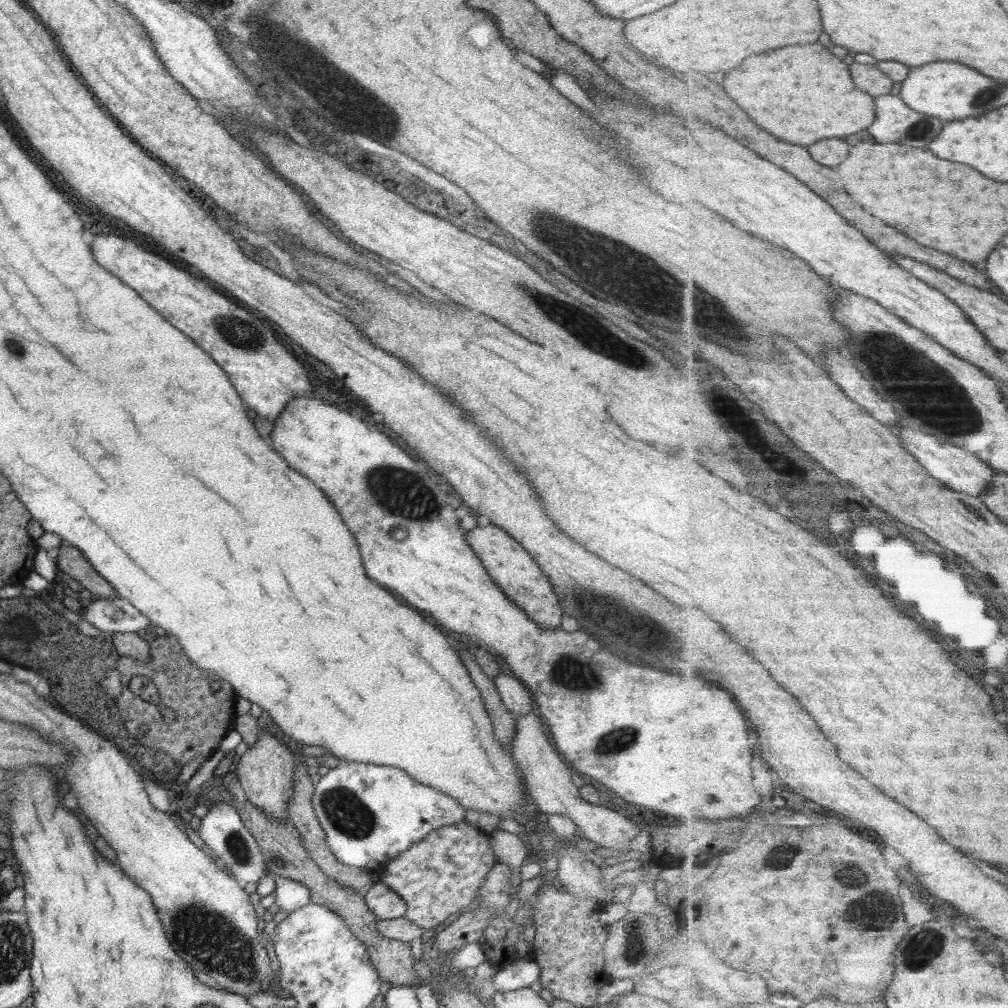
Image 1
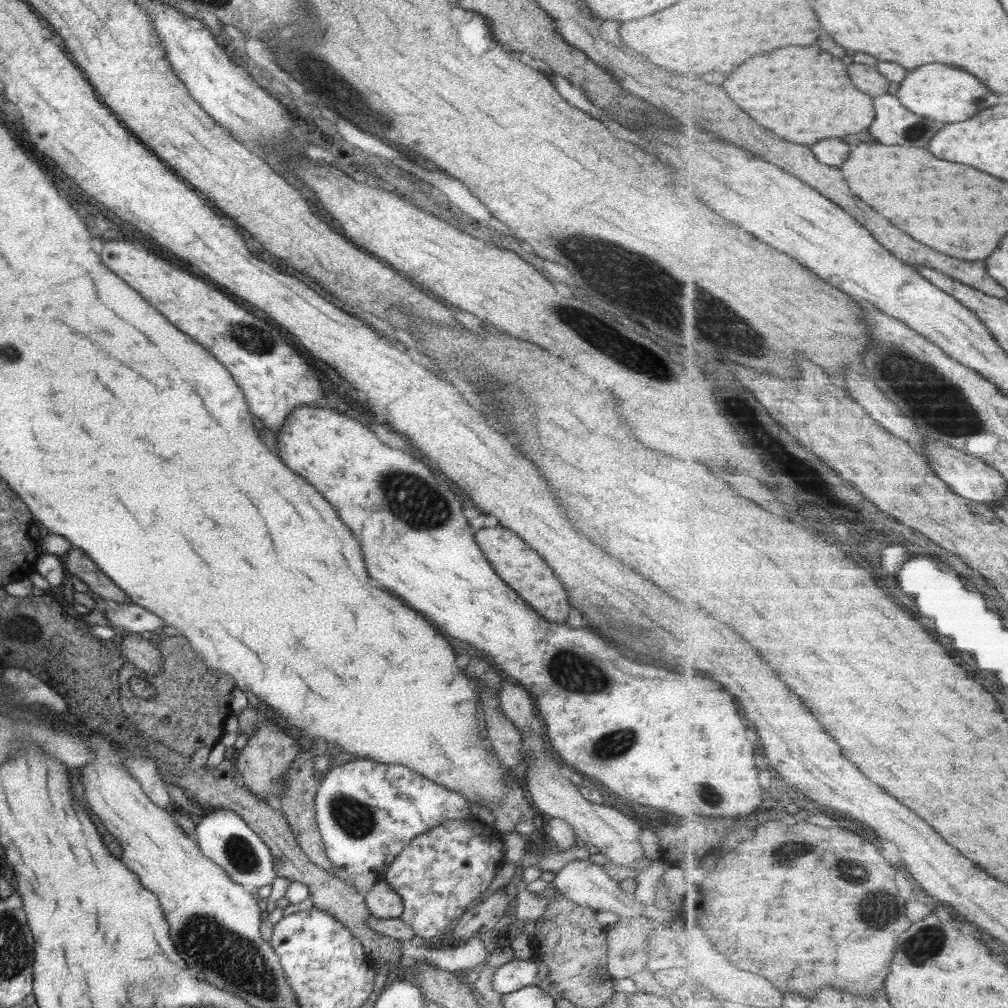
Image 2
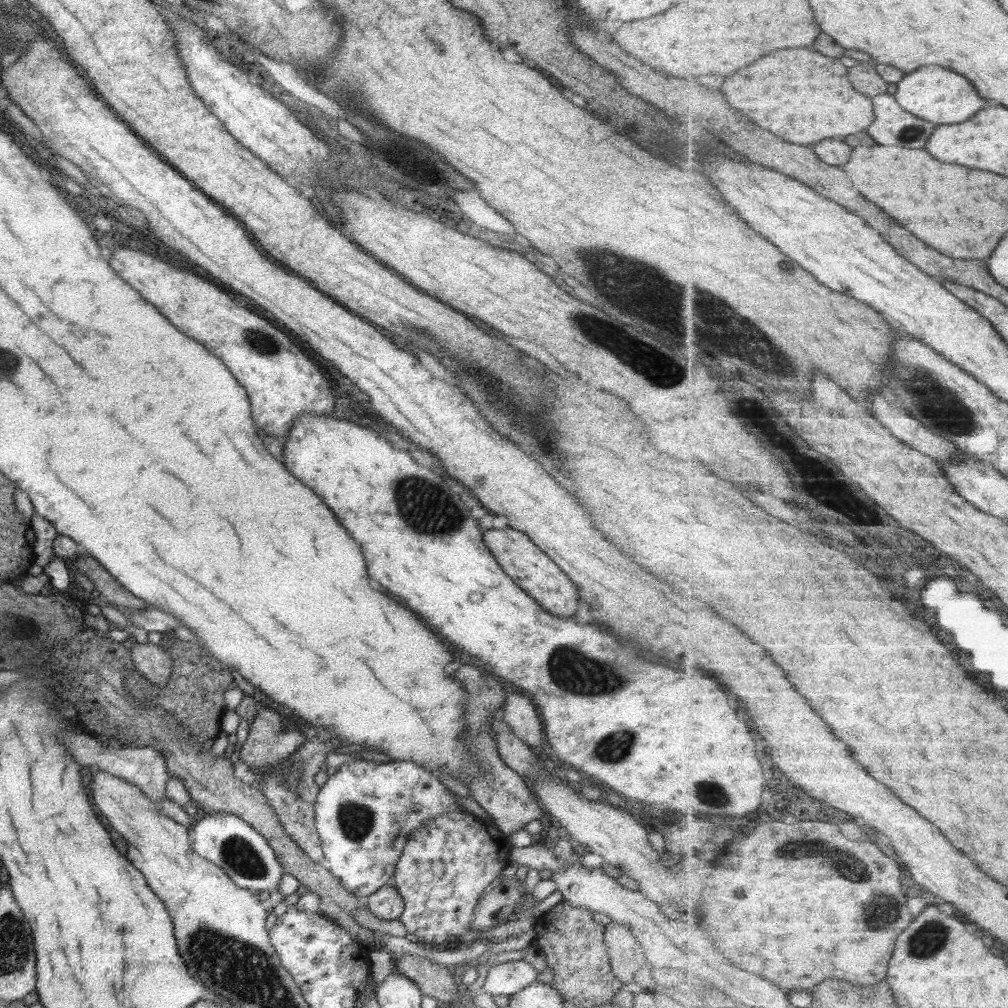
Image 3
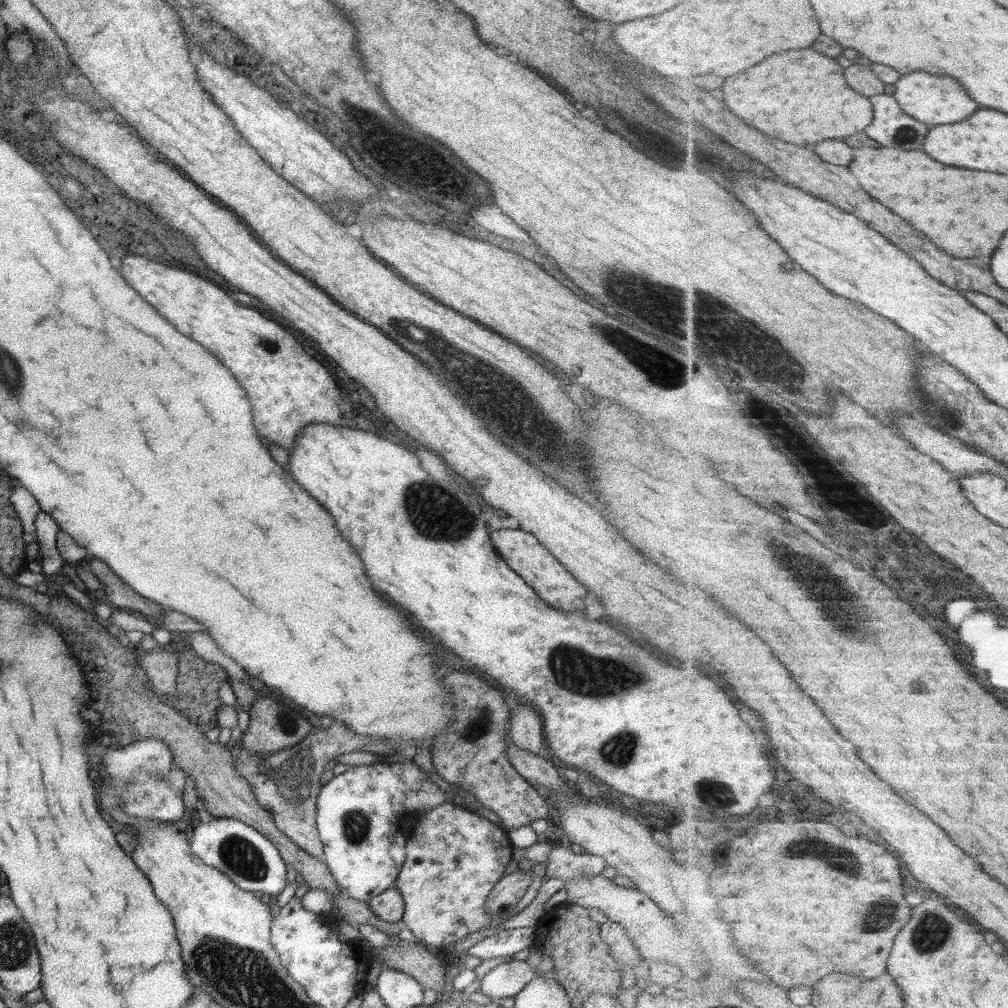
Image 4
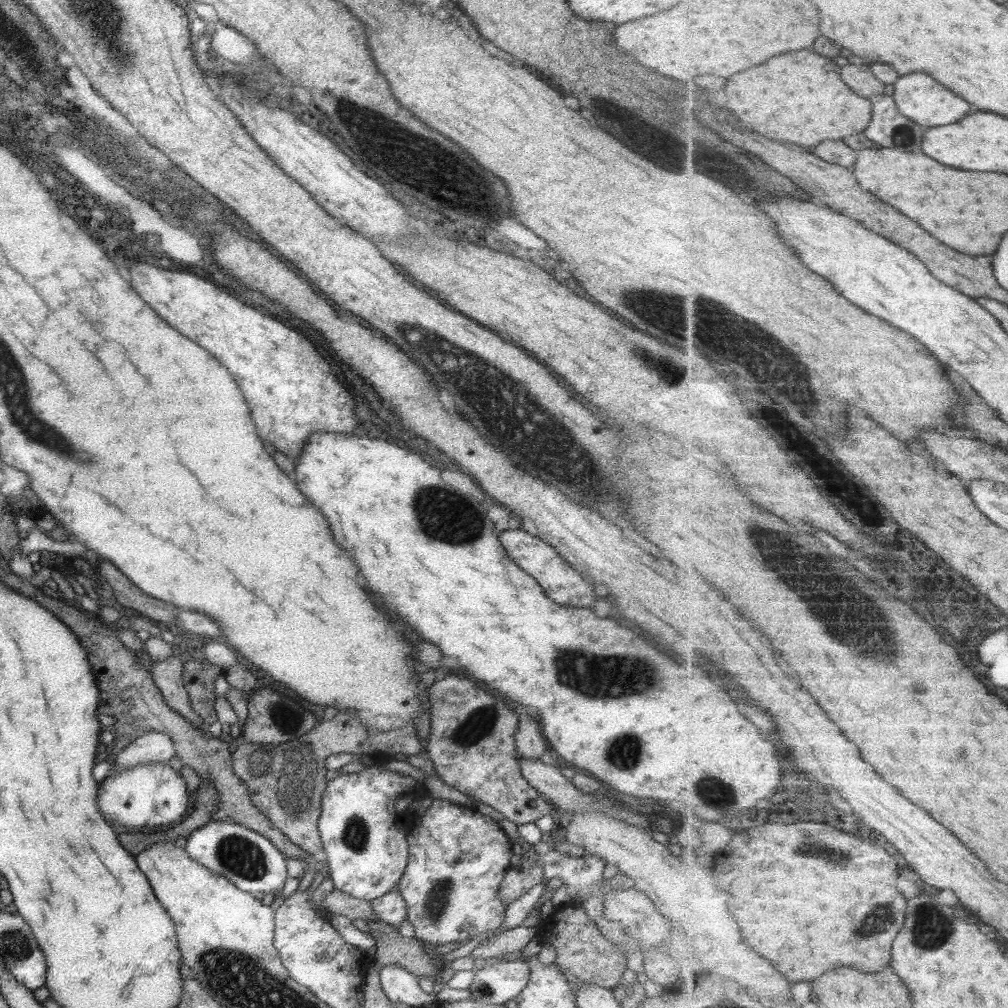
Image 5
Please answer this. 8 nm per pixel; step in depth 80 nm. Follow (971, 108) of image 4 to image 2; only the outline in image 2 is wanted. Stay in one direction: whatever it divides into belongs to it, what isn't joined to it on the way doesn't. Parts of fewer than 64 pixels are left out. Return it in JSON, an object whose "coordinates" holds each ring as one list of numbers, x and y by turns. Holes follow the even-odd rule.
{"coordinates":[[943,63,926,64,908,71,896,95,903,106,915,111,915,114,932,118,942,124,969,120,981,110,997,106,1007,100,992,91,979,77,973,76,969,71]]}

